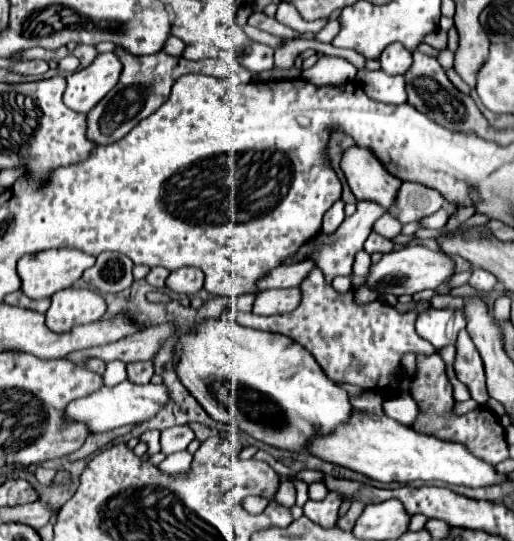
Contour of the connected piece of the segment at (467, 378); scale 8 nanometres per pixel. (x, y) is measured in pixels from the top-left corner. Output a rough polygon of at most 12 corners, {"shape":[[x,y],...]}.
{"shape":[[465,330],[459,332],[453,368],[471,398],[485,406],[483,362]]}

